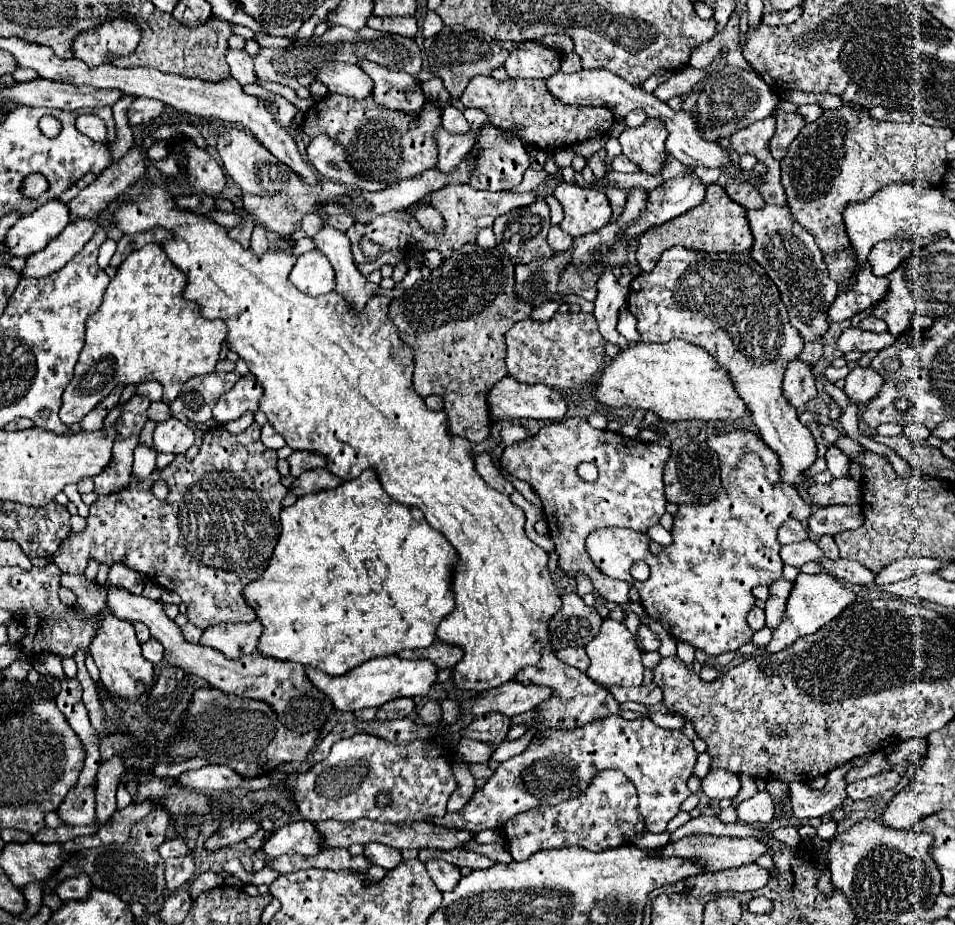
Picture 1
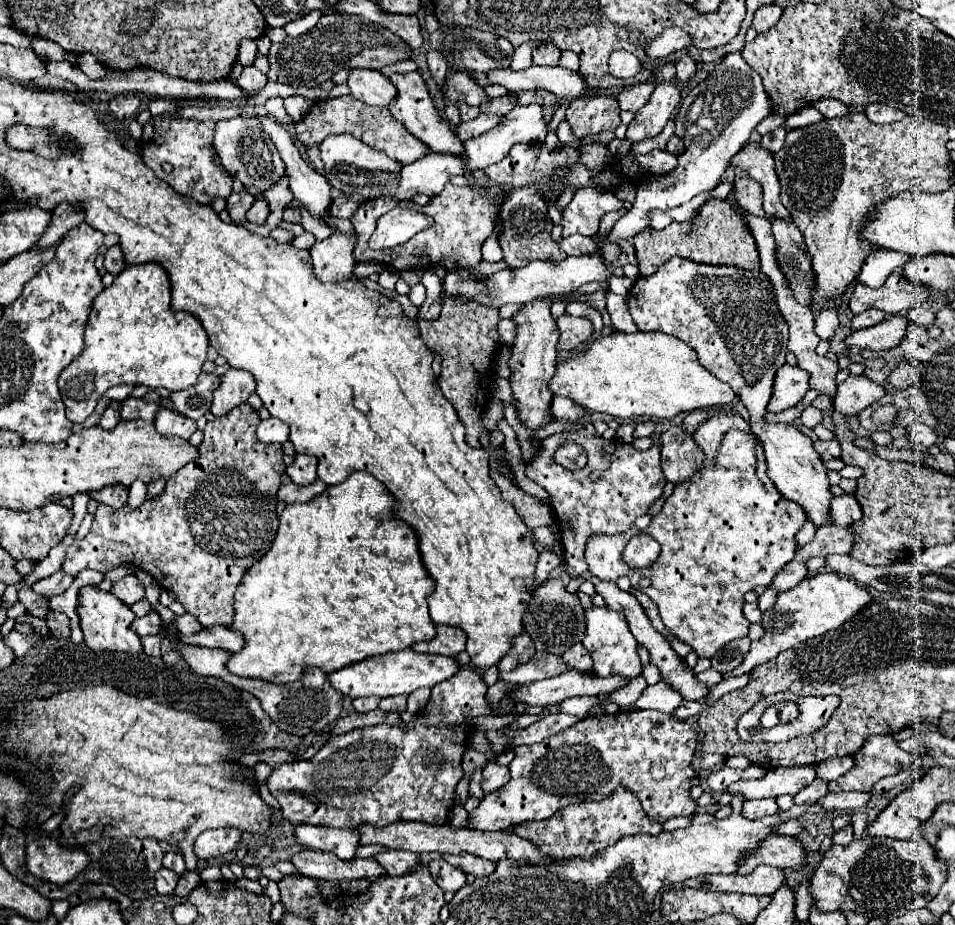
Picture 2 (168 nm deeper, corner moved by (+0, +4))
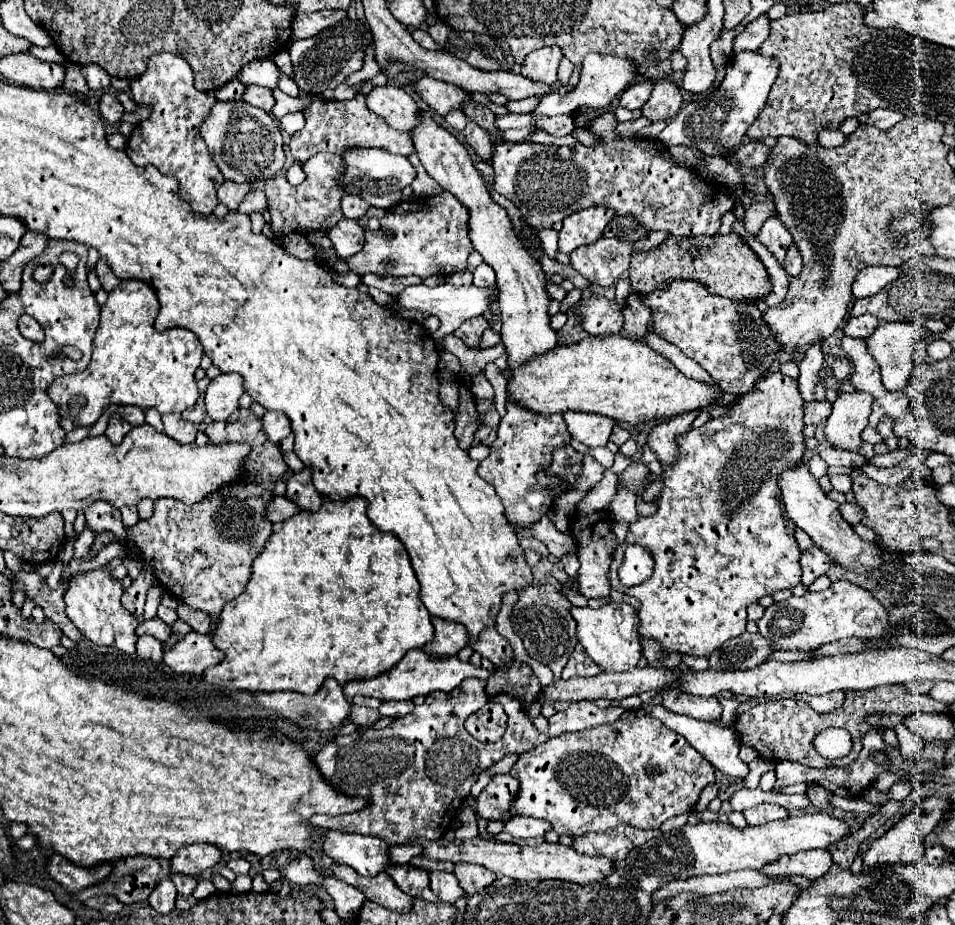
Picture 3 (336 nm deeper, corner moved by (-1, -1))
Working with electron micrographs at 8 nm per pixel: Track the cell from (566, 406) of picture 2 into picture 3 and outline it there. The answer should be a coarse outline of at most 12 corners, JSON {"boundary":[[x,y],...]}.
{"boundary":[[563,414],[575,440],[585,446],[605,446],[615,420]]}

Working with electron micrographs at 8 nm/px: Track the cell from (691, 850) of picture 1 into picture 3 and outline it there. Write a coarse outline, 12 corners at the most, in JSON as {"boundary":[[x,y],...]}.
{"boundary":[[827,850],[783,856],[761,870],[767,876],[821,878],[831,868]]}

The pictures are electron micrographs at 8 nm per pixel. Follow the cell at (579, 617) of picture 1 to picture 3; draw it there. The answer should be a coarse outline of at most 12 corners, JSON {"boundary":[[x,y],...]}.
{"boundary":[[529,586],[511,610],[527,654],[555,680],[577,646],[559,586]]}

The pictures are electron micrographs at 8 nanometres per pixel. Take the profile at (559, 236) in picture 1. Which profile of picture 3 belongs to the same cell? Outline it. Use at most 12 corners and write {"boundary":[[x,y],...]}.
{"boundary":[[601,238],[571,252],[591,284],[611,286],[629,268],[631,242]]}

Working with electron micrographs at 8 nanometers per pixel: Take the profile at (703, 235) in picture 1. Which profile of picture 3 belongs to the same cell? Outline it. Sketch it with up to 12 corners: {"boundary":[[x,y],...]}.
{"boundary":[[737,236],[665,238],[631,256],[649,294],[697,280],[737,302],[765,300],[769,274]]}

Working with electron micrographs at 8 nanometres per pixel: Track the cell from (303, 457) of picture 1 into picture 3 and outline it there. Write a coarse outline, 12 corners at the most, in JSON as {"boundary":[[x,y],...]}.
{"boundary":[[309,468],[289,476],[285,496],[299,510],[317,512],[321,494]]}

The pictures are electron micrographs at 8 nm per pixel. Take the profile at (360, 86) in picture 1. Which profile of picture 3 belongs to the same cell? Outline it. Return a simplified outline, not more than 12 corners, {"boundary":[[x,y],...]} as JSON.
{"boundary":[[375,86],[367,108],[399,132],[421,122],[417,102],[397,86]]}

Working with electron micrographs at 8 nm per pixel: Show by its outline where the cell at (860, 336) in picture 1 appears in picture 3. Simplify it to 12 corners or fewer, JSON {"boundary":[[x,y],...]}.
{"boundary":[[881,322],[867,348],[883,384],[907,386],[915,344],[931,332],[919,322]]}

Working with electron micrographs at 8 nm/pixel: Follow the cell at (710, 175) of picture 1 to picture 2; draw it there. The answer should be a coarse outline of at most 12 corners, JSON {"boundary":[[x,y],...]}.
{"boundary":[[748,143],[732,165],[762,185],[768,217],[790,219],[778,199],[780,183],[770,151]]}

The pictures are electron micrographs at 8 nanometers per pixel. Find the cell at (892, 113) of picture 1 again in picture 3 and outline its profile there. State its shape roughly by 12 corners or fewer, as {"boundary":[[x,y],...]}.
{"boundary":[[877,108],[869,114],[869,124],[889,130],[903,118],[901,112]]}

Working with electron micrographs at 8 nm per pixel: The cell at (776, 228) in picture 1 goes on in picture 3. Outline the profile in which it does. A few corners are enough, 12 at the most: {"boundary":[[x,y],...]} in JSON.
{"boundary":[[795,246],[787,250],[785,270],[797,276],[803,270],[801,254]]}

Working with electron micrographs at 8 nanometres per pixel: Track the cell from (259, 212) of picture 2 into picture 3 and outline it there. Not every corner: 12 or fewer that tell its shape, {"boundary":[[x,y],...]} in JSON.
{"boundary":[[251,190],[239,204],[241,214],[261,212],[267,198],[261,190]]}

